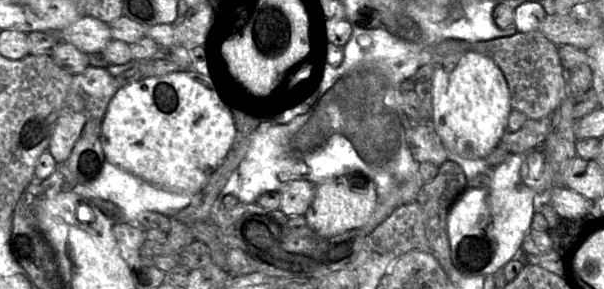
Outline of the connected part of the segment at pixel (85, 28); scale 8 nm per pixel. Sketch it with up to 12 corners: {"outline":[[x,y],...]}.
{"outline":[[82,16],[60,39],[85,54],[112,40],[109,24]]}

